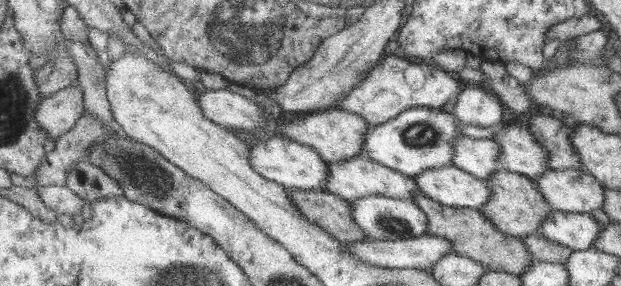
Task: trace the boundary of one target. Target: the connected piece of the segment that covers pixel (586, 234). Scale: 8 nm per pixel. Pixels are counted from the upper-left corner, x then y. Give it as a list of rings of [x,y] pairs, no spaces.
[[[553,210],[542,222],[541,234],[572,251],[588,250],[595,245],[603,226],[590,214],[570,213]]]

